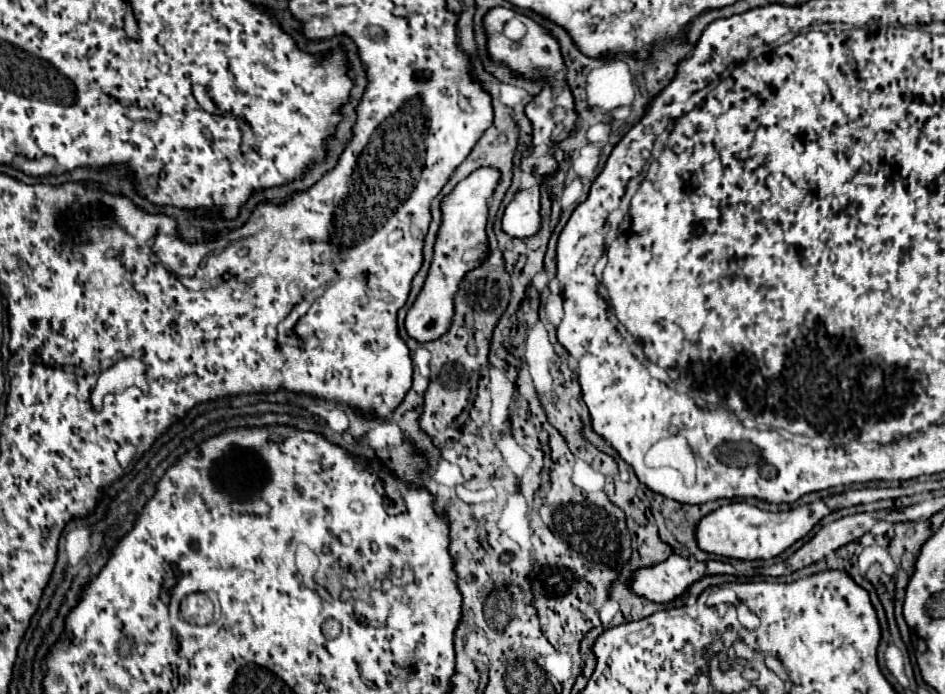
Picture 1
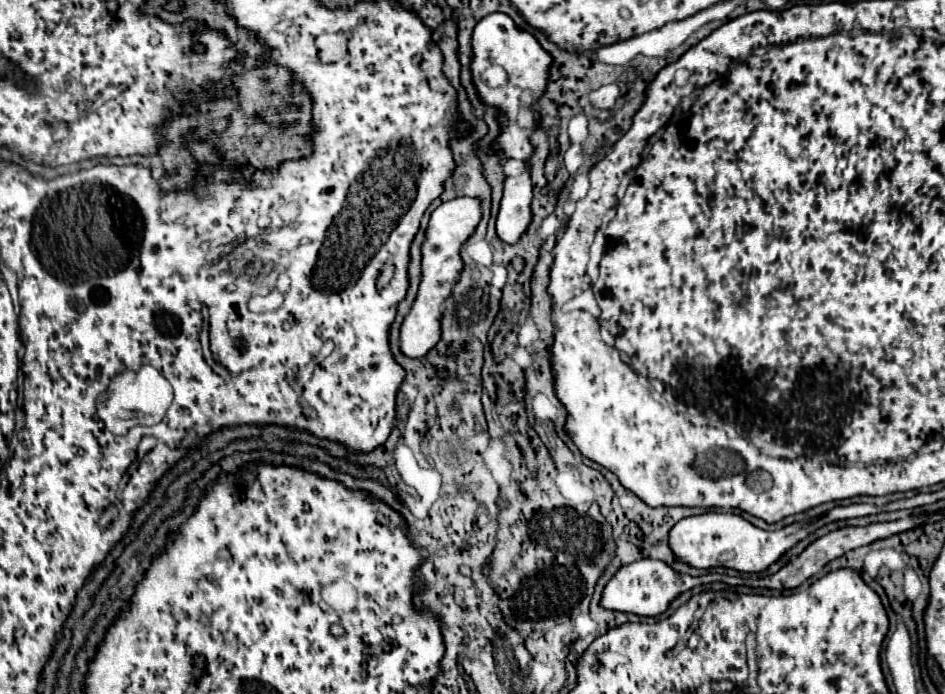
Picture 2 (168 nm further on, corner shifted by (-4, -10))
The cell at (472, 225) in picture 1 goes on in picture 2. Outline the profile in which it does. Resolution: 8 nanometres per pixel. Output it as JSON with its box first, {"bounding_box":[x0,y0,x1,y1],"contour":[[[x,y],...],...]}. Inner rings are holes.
{"bounding_box":[399,198,481,358],"contour":[[[455,198],[449,202],[443,202],[439,208],[431,212],[431,220],[425,232],[425,240],[421,244],[421,282],[419,292],[409,308],[409,314],[405,316],[401,330],[399,330],[399,350],[409,358],[421,358],[425,356],[441,336],[439,328],[439,316],[441,316],[441,304],[451,294],[451,288],[455,286],[455,280],[459,280],[459,272],[463,268],[459,248],[461,244],[475,232],[477,224],[481,220],[481,206],[475,198]]]}

